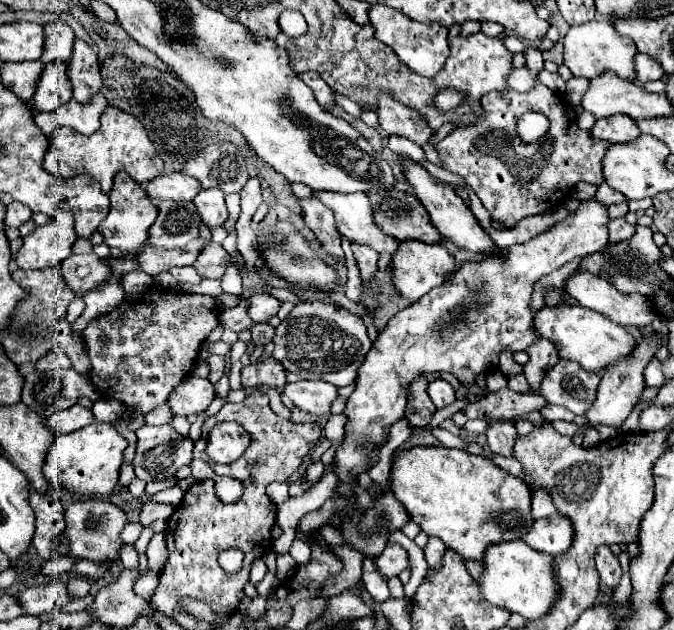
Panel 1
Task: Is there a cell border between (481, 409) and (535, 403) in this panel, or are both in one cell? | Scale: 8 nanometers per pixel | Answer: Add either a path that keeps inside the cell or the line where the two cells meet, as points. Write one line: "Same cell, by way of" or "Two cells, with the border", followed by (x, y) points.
Same cell, by way of (483, 406), (489, 412)

